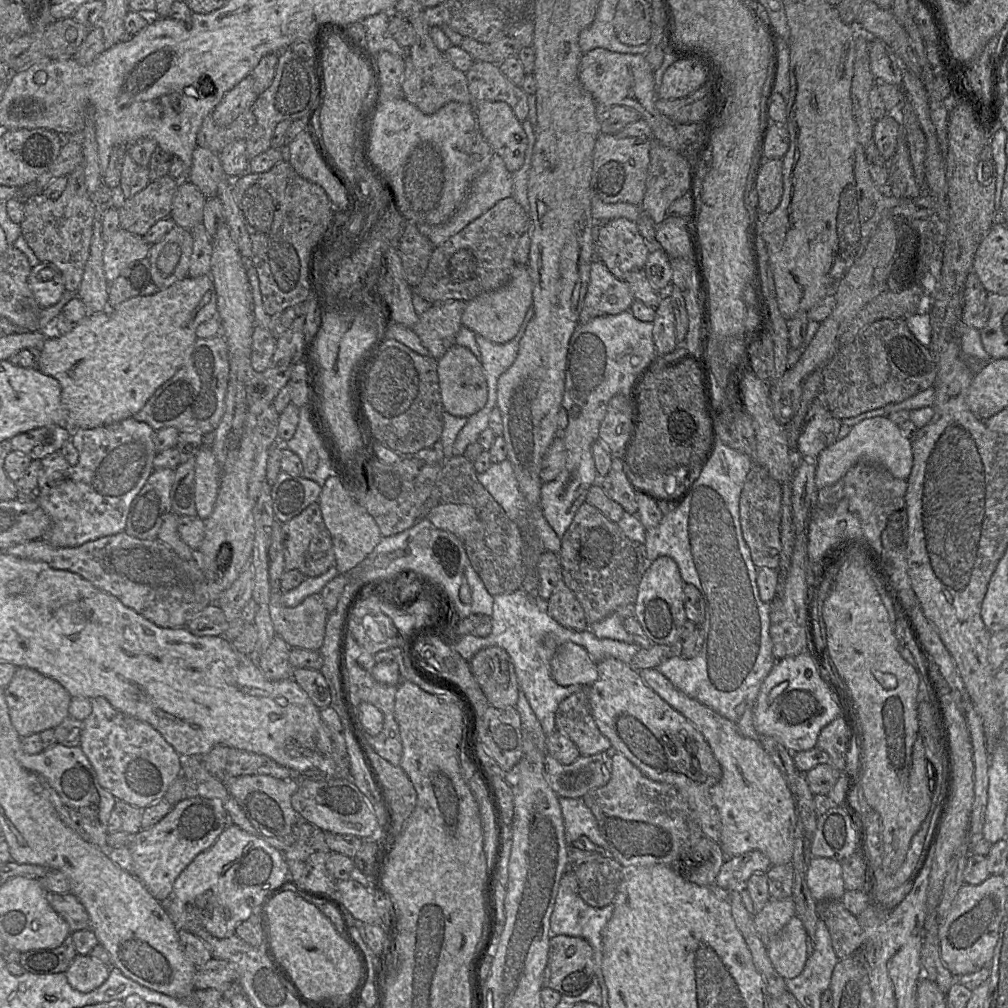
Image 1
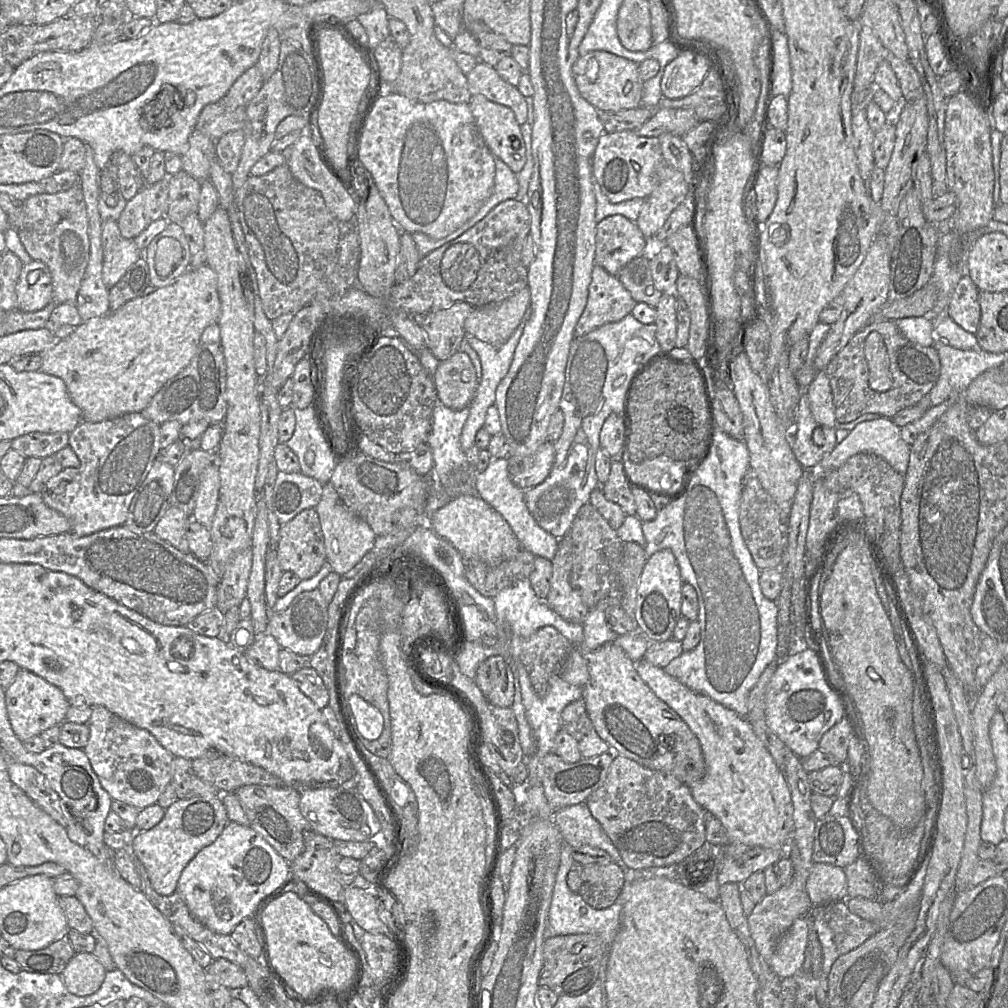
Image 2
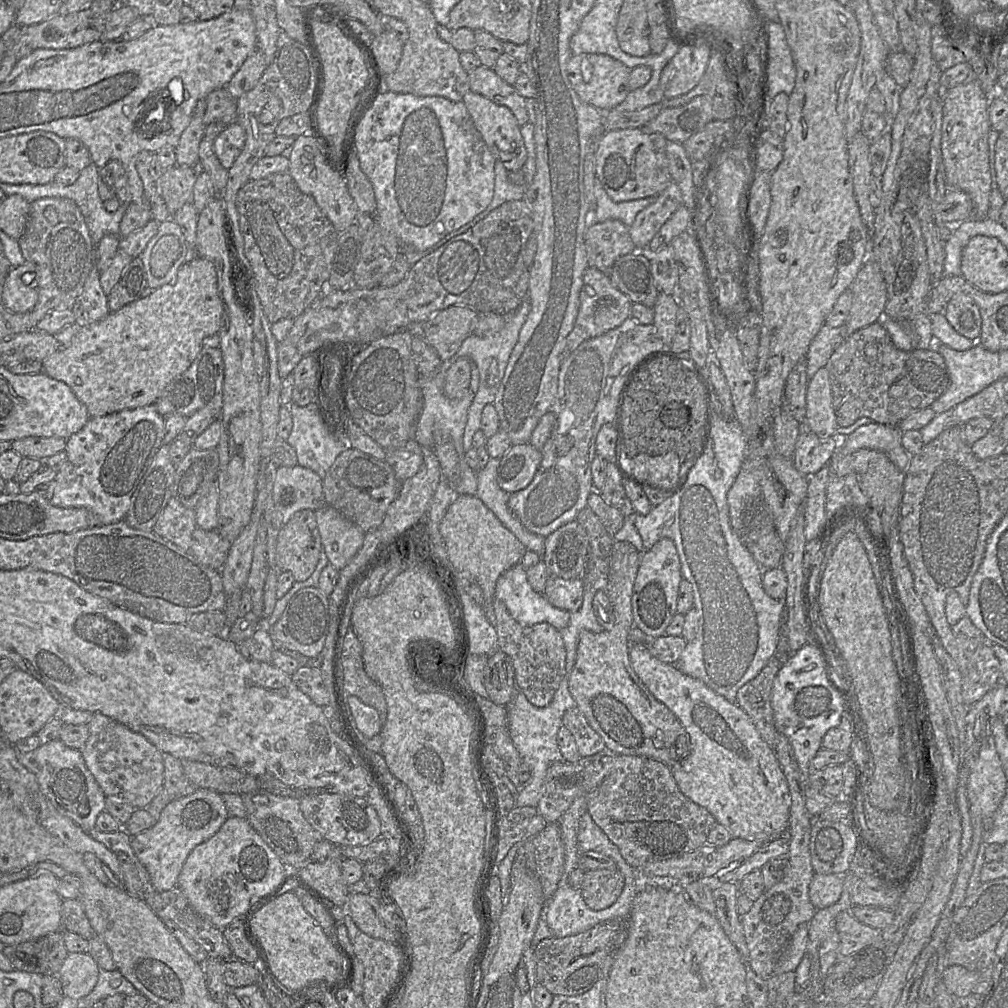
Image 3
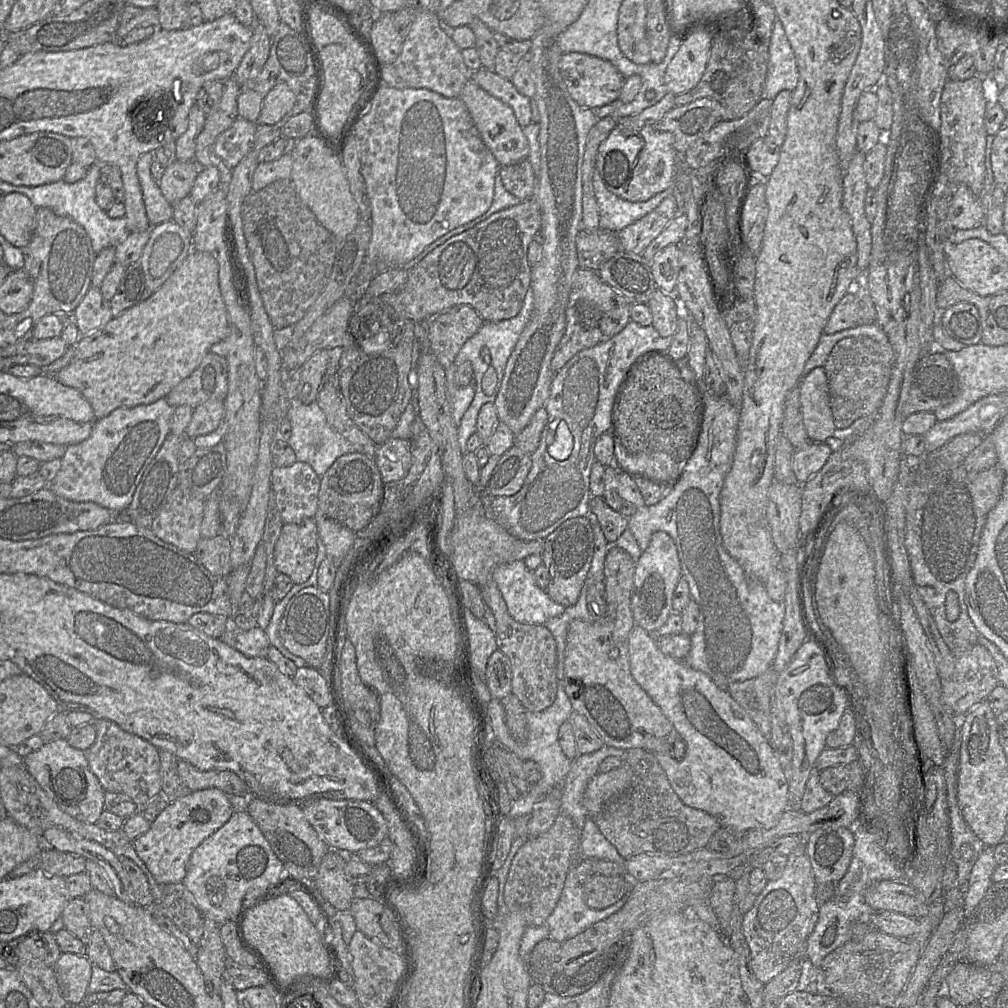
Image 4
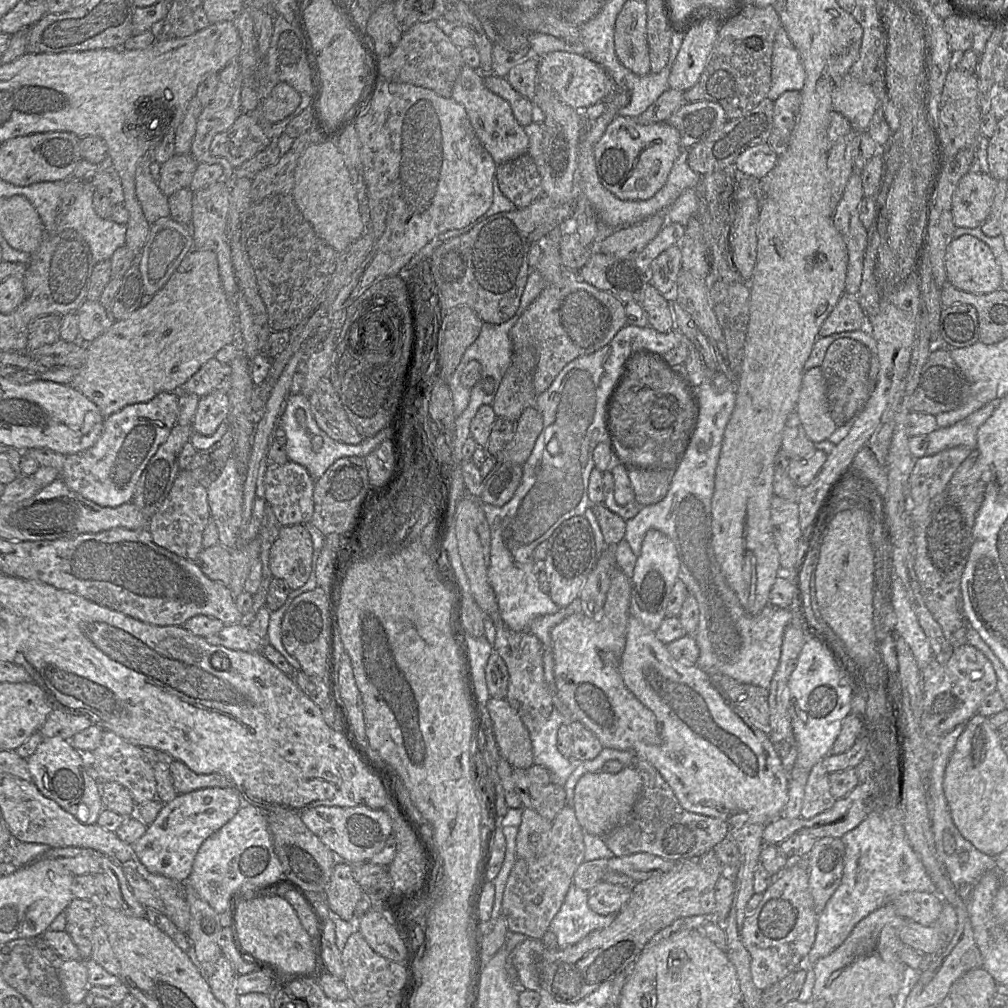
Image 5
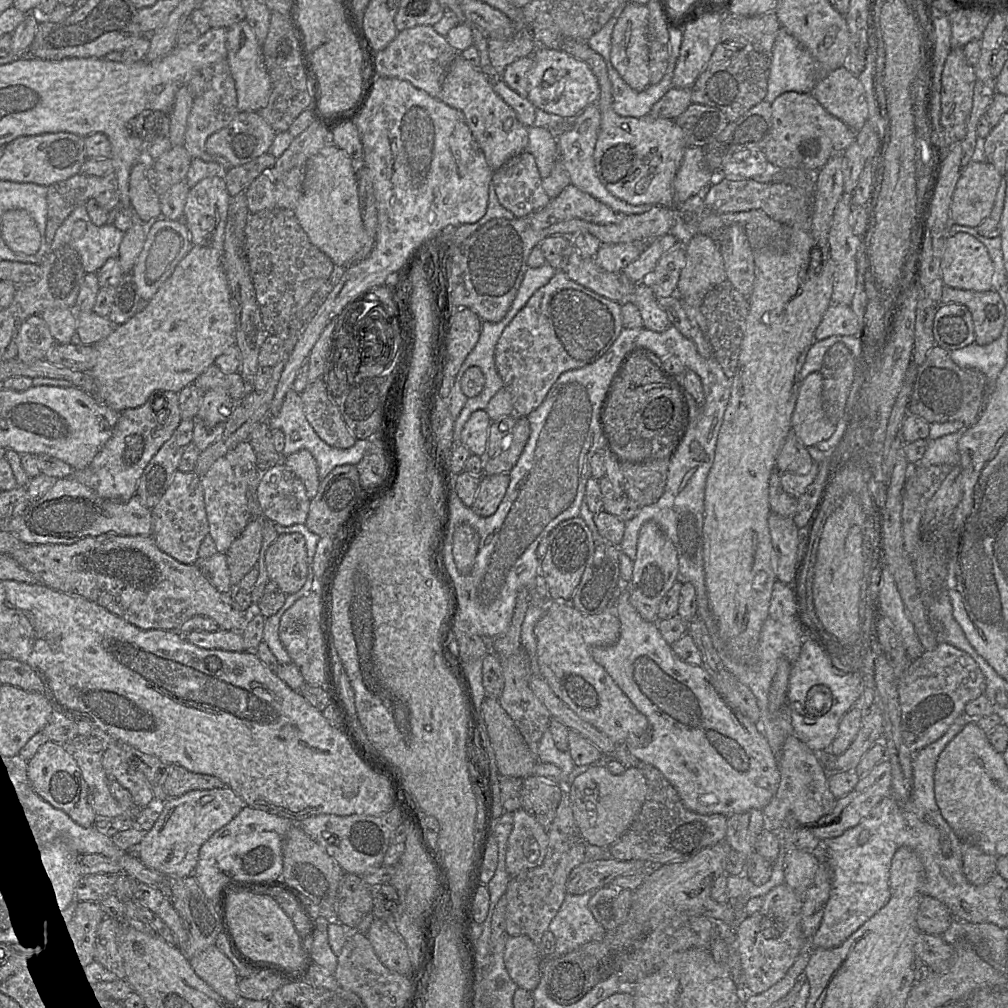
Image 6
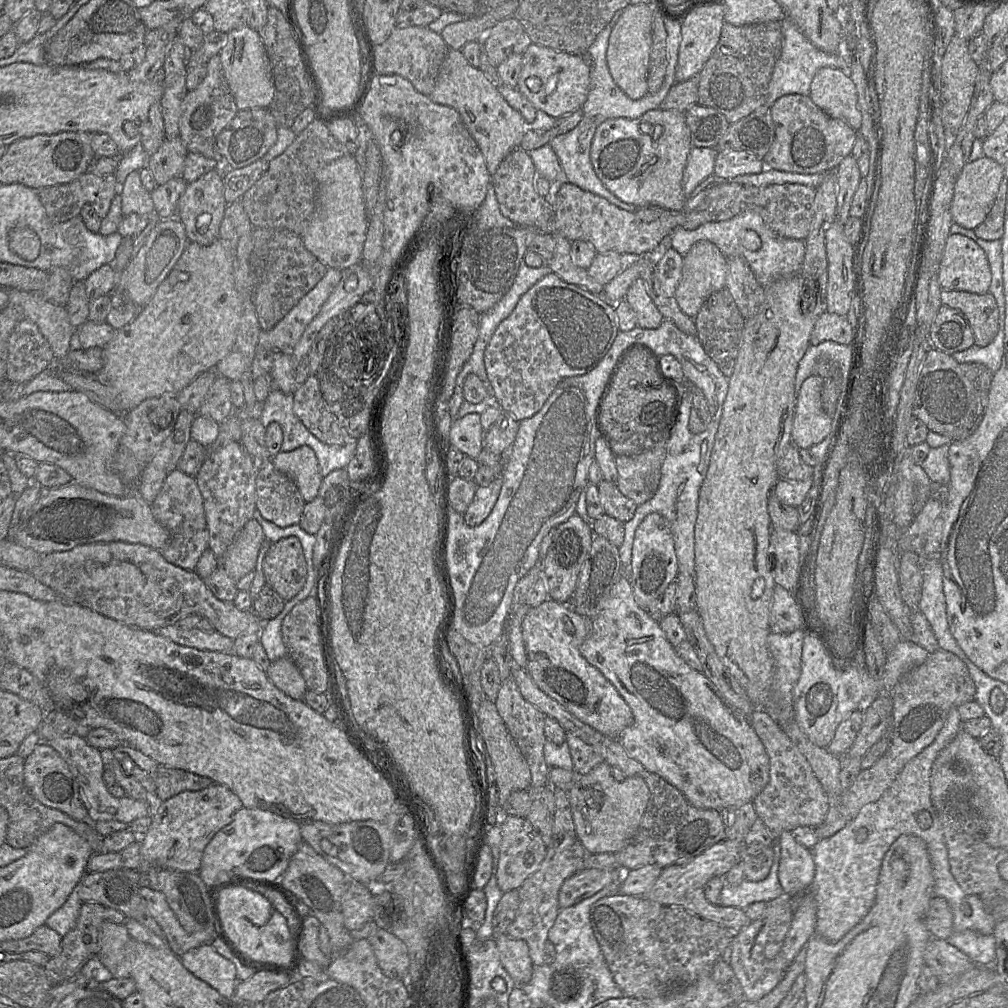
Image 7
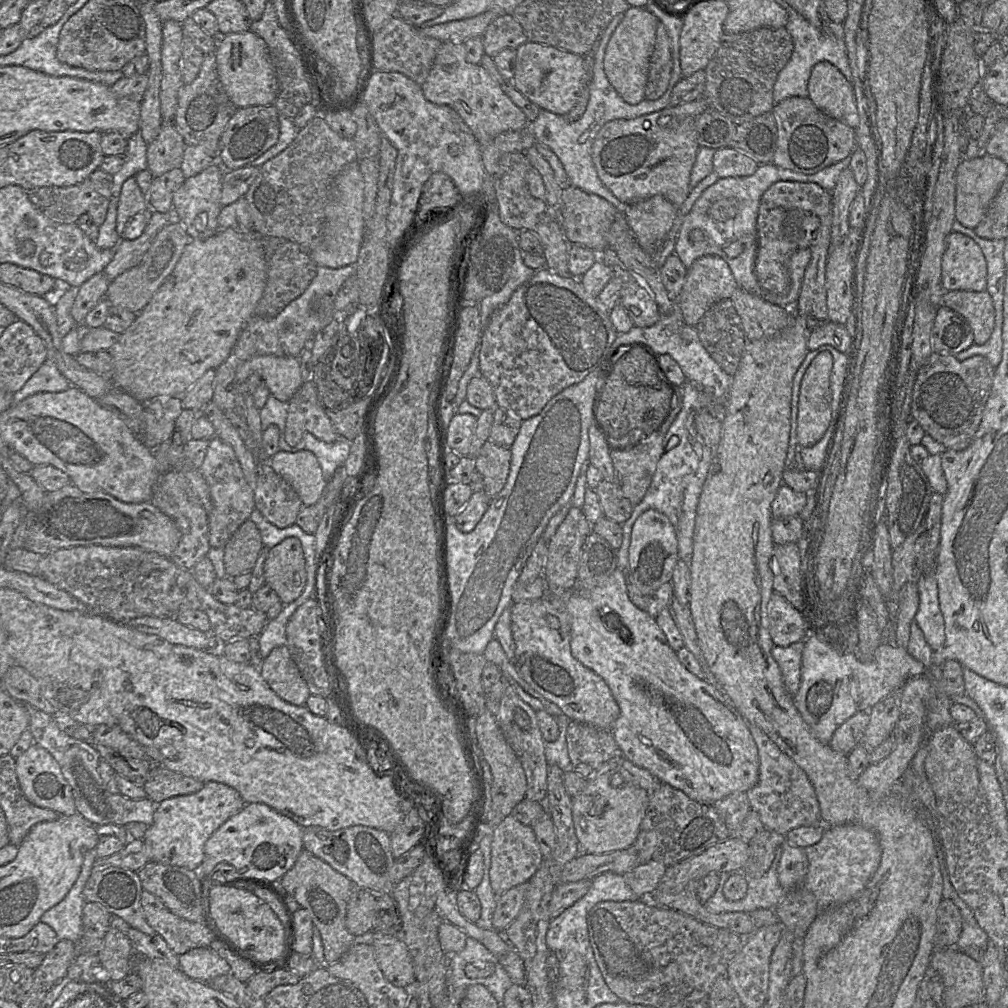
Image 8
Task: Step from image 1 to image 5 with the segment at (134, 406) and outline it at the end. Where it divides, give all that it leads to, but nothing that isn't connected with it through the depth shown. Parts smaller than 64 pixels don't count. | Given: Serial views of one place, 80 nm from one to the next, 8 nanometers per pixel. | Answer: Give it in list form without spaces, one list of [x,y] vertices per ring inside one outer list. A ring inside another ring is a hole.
[[[193,248],[181,261],[166,284],[144,307],[116,320],[103,334],[86,343],[86,360],[71,385],[92,401],[107,417],[123,407],[147,402],[160,392],[177,392],[192,375],[225,345],[237,337],[235,308],[223,290],[217,255],[210,249]]]

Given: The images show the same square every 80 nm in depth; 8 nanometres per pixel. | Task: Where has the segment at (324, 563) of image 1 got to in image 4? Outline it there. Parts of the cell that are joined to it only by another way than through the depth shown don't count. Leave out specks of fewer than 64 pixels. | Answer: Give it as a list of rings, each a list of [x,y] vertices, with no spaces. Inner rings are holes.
[[[305,518],[300,522],[283,524],[274,547],[274,565],[278,573],[286,574],[293,584],[308,580],[317,555],[318,531],[314,518]]]

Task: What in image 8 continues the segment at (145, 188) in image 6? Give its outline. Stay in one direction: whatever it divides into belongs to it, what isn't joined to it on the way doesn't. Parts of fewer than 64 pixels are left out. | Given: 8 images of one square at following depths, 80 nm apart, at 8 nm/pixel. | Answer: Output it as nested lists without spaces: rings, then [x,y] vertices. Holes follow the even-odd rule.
[[[134,176],[128,178],[122,186],[117,209],[116,231],[121,237],[128,221],[137,213],[149,208],[145,196]]]

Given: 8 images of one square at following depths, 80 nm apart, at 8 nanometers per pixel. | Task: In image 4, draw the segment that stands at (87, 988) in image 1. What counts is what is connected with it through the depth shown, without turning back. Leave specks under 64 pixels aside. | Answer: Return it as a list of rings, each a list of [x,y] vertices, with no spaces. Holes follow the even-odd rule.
[[[62,953],[54,965],[60,994],[68,1005],[80,1004],[87,995],[92,963],[86,956]]]

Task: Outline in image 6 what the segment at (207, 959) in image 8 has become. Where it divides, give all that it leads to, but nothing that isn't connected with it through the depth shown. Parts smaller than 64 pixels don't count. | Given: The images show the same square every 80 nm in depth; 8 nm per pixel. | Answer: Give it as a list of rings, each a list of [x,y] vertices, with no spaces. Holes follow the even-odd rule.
[[[215,945],[194,956],[189,962],[194,972],[216,993],[231,1003],[240,1003],[236,968]]]

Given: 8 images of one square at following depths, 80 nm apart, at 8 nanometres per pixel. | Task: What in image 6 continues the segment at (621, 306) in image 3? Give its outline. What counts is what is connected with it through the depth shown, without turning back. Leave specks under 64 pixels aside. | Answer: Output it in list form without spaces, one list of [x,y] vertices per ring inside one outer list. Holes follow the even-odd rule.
[[[557,271],[546,285],[539,288],[531,296],[526,305],[515,315],[512,321],[505,327],[495,347],[495,365],[503,381],[504,387],[506,387],[512,395],[514,415],[516,417],[526,417],[532,411],[537,409],[542,404],[548,392],[550,391],[554,383],[558,380],[561,374],[569,370],[579,369],[588,366],[594,363],[608,351],[608,349],[612,346],[614,341],[620,335],[621,331],[624,329],[621,314],[621,305],[621,303],[612,301],[611,299],[607,299],[601,295],[598,295],[595,292],[574,282],[564,271]]]

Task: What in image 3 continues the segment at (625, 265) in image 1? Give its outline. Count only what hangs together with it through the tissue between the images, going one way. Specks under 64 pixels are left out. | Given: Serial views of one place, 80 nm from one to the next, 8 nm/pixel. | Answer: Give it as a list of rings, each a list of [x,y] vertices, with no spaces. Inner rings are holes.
[[[619,220],[590,223],[585,233],[585,247],[589,267],[608,276],[618,258],[636,251],[629,227]]]

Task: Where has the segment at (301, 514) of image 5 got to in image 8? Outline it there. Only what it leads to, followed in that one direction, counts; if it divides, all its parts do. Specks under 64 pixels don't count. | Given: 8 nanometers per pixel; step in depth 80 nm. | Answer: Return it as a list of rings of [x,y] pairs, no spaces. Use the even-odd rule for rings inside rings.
[[[260,460],[258,464],[254,500],[255,508],[278,528],[293,525],[302,506],[302,501],[293,487],[265,460]]]

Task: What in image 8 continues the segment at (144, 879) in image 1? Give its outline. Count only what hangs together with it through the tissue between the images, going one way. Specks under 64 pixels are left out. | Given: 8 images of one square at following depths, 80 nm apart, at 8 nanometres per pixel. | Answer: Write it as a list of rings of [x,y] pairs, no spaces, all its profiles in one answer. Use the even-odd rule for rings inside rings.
[[[207,782],[195,793],[175,796],[160,802],[154,812],[153,822],[143,837],[149,862],[179,866],[198,872],[204,859],[206,841],[245,804],[235,789],[219,782]]]

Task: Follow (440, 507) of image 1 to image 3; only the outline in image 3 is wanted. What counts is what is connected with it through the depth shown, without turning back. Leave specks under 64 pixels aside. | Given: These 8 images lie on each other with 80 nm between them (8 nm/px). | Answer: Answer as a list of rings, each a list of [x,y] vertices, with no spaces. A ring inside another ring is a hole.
[[[456,495],[439,525],[448,564],[457,577],[474,578],[483,593],[483,604],[495,599],[499,576],[520,563],[527,552],[525,546],[500,522],[495,514],[473,495]]]

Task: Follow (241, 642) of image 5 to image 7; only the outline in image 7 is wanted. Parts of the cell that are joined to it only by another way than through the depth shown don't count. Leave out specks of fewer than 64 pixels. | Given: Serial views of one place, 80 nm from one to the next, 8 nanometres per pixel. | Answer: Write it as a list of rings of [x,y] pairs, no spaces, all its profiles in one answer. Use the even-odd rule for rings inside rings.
[[[177,624],[154,631],[182,646],[233,653],[234,640],[217,631],[205,632],[199,629],[181,628]]]

